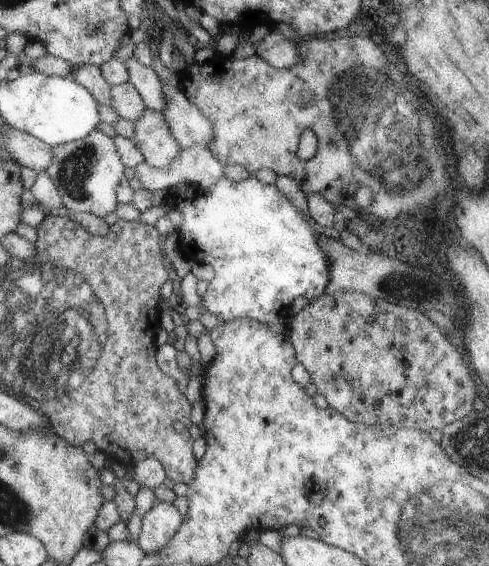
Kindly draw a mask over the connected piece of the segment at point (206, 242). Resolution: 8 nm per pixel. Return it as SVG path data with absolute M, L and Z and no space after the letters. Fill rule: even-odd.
M252 175L238 182L222 176L206 188L190 184L170 187L166 198L181 214L177 229L185 254L194 262L210 264L213 268L214 276L207 283L201 304L219 321L245 318L268 325L280 320L282 308L288 308L297 296L310 301L323 293L328 282L328 262L317 244L317 234L274 184L262 184Z

